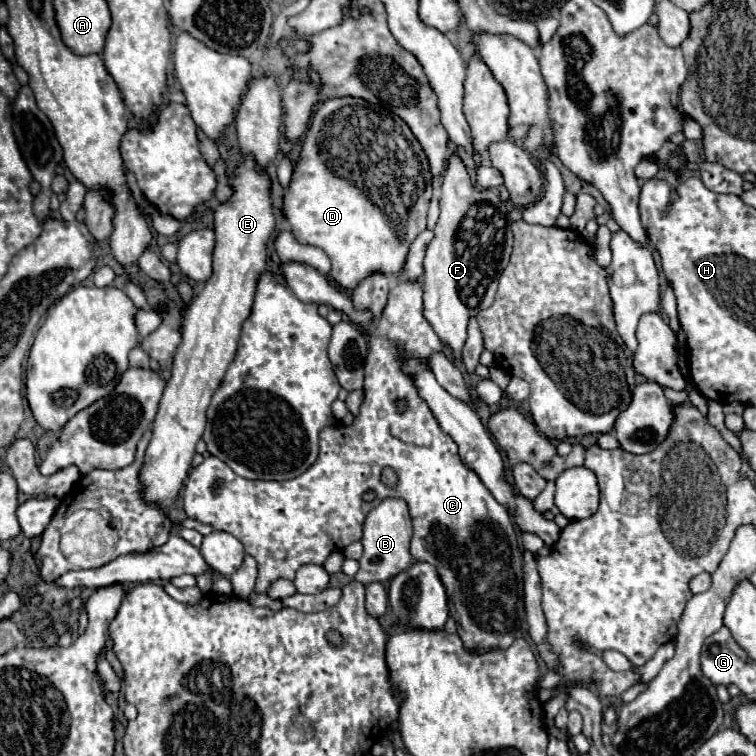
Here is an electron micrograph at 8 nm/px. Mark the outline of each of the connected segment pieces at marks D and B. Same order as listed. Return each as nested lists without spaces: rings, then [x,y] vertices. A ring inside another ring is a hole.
[[[327,99],[317,105],[303,137],[299,161],[293,169],[291,183],[283,193],[283,213],[295,239],[303,245],[323,249],[333,265],[331,279],[341,289],[351,291],[359,281],[373,273],[403,275],[409,247],[427,225],[431,183],[433,175],[429,171],[427,155],[401,117],[363,99]]]
[[[403,499],[381,501],[365,519],[363,539],[361,539],[365,551],[363,551],[363,557],[359,559],[361,569],[355,575],[355,579],[363,585],[389,583],[395,575],[399,575],[401,571],[407,571],[413,565],[413,557],[409,551],[411,535],[413,535],[413,527],[411,527],[407,503]]]

